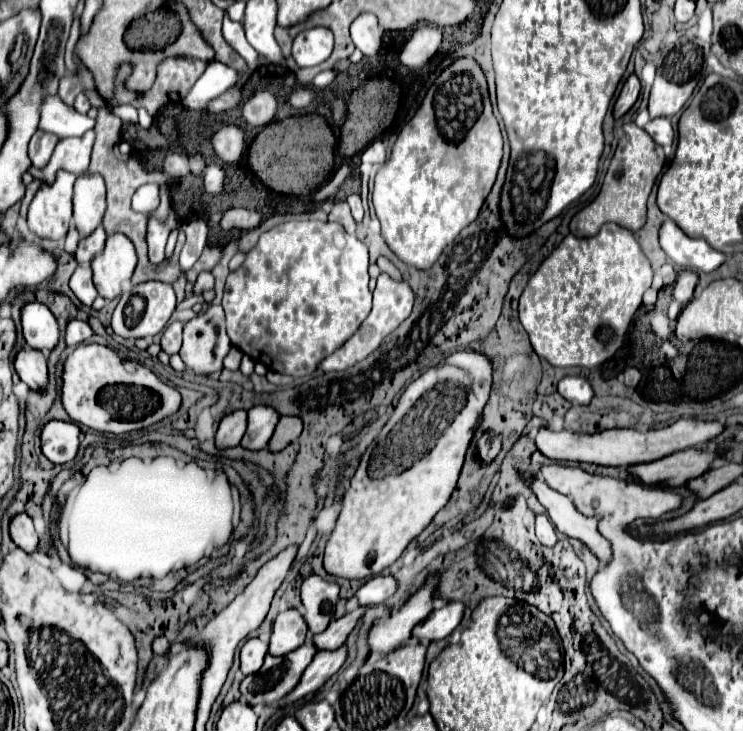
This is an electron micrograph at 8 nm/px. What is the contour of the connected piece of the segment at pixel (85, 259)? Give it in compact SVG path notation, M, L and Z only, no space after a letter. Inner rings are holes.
M96 228L94 236L88 236L86 240L80 240L78 250L76 250L76 260L80 264L92 262L92 258L104 250L104 242L106 242L104 228Z

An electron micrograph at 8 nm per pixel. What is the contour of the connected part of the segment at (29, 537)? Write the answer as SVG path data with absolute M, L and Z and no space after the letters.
M20 512L20 514L16 514L10 520L10 538L14 540L16 546L20 546L26 552L34 552L36 550L38 534L36 534L32 518L28 514Z

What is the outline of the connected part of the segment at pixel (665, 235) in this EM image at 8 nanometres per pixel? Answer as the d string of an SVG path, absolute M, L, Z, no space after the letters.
M666 218L660 228L660 246L676 264L694 272L714 272L726 260L726 256L714 250L704 238L686 236L670 218Z

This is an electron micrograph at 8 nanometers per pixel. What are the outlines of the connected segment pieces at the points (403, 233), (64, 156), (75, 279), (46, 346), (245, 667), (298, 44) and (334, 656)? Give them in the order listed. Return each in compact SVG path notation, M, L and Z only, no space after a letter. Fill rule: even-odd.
M472 56L454 58L454 62L446 66L426 90L412 120L400 128L390 160L376 174L372 202L390 250L414 268L430 268L444 248L454 242L460 230L476 220L488 192L492 190L500 160L502 134L492 114L486 76Z
M88 130L82 138L64 138L56 146L50 162L42 169L30 166L28 172L34 174L40 182L52 184L56 180L56 172L66 170L74 176L82 176L88 170L90 150L94 144L94 130Z
M80 266L74 270L72 278L70 278L70 288L76 294L76 298L84 304L84 306L92 306L92 302L96 300L98 292L92 284L92 268L90 266Z
M40 302L24 304L20 310L20 322L22 322L22 336L26 338L28 346L44 350L44 352L56 346L60 338L60 330L48 306Z
M250 638L240 650L240 670L242 670L242 674L248 676L248 674L258 672L266 652L268 652L268 642L264 642L260 638Z
M312 28L296 36L292 46L292 58L300 68L310 68L328 60L332 48L334 48L332 32L328 28Z
M340 646L338 652L318 652L310 662L310 666L304 670L296 688L286 696L286 704L294 704L306 694L312 694L318 688L322 688L322 684L326 684L330 676L340 670L344 660L346 660L346 646Z

